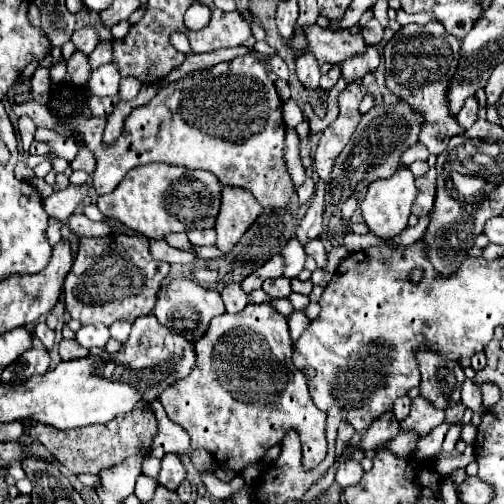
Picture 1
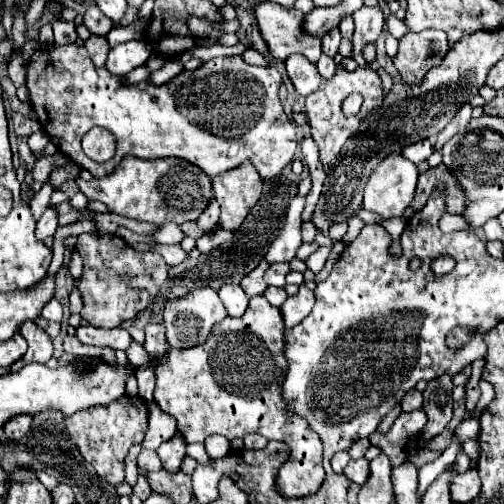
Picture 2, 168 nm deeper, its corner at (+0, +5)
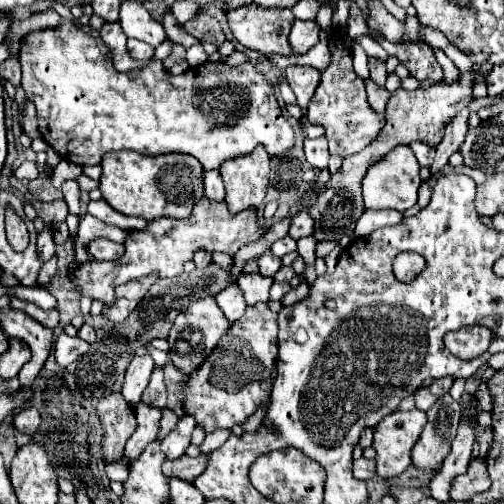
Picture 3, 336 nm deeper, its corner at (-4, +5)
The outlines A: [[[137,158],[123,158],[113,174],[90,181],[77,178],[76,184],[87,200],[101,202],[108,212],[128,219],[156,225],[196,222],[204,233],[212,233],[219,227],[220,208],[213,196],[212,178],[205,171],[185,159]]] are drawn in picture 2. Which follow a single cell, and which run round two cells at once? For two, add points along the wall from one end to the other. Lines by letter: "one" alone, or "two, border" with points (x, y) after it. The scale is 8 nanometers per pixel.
A: two, border (214, 198), (200, 213), (196, 221)

